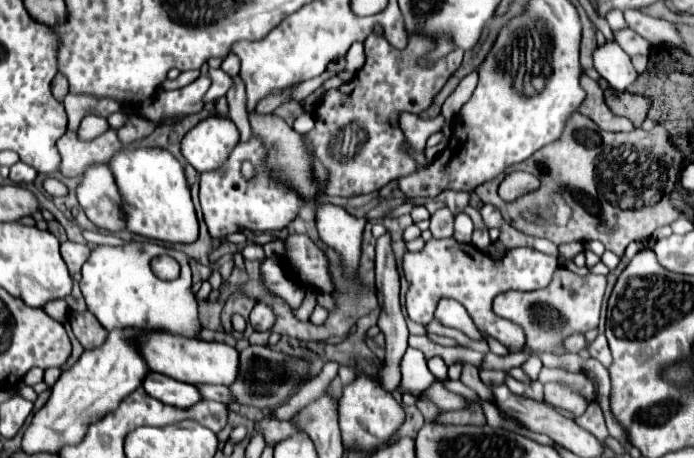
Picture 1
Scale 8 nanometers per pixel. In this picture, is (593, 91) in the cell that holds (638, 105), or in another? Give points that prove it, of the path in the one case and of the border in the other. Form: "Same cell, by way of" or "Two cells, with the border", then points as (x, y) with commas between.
Two cells, with the border (603, 91), (608, 108), (616, 116), (630, 120), (636, 128)

